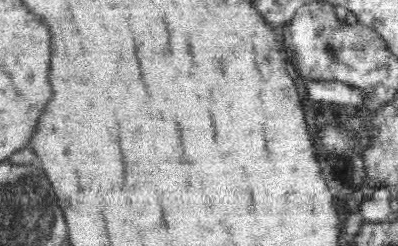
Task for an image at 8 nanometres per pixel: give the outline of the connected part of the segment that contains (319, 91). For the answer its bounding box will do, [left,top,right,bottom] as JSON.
[306,81,363,110]

